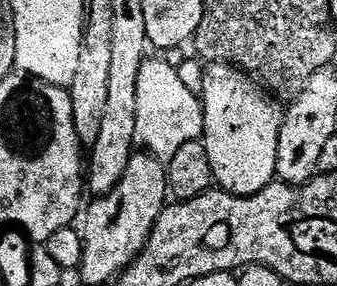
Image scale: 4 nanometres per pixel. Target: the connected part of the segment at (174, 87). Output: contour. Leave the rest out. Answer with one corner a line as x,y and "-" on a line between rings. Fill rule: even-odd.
152,58
145,61
138,73
136,138
139,146
155,159
167,161
182,149
182,145
200,139
203,133
204,104
201,96
186,89
173,64

